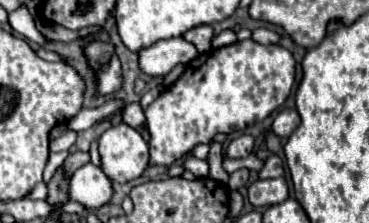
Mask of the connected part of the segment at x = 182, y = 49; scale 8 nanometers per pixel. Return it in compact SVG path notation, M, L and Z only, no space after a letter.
M172 37L156 41L152 47L146 47L140 55L140 69L152 77L164 77L176 65L188 65L198 57L198 51L184 37Z

